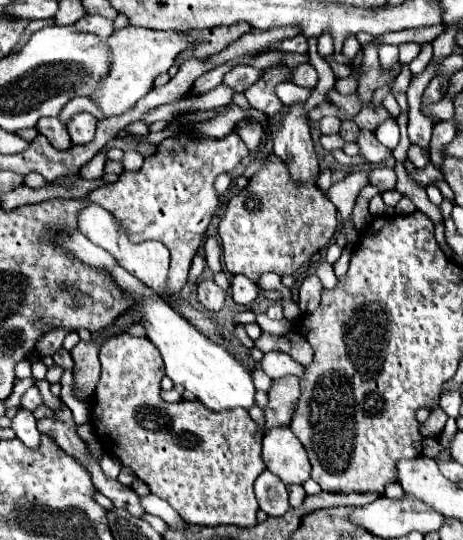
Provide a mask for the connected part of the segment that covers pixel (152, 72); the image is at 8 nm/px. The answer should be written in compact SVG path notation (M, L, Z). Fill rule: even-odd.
M126 26L118 32L114 32L108 38L110 74L102 80L102 90L98 90L92 96L92 100L100 106L100 110L104 112L106 118L124 114L144 94L148 94L148 90L152 90L156 76L168 72L168 68L174 64L176 56L194 44L200 44L200 38L184 34L184 32L164 32L164 30L134 28L134 26Z

